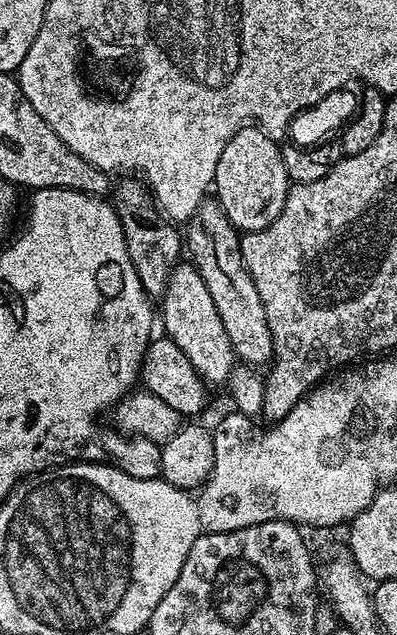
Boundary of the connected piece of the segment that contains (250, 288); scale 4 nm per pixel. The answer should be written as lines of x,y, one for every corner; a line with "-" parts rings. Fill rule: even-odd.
207,198
198,206
197,215
185,224
184,247
189,262
194,264
200,277
204,277
204,285
216,305
216,313
220,313
220,322
224,324
224,333
228,333
228,341
232,341
235,356
255,369
265,368
273,360
274,342
264,313
264,301
260,301
260,293
256,293
256,285
242,262
240,233
228,221
217,198

